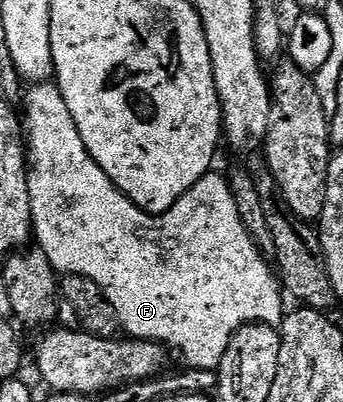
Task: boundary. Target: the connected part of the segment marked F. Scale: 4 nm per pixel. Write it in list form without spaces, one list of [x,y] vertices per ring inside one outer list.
[[[49,80],[39,81],[29,86],[31,89],[26,93],[26,113],[24,109],[24,133],[28,138],[28,176],[30,179],[30,220],[32,222],[32,237],[37,248],[48,255],[52,267],[62,275],[75,273],[84,275],[100,287],[100,291],[112,303],[116,311],[116,319],[123,334],[140,341],[153,341],[163,346],[171,345],[174,349],[182,352],[185,364],[192,369],[217,370],[218,364],[222,362],[224,351],[228,351],[228,343],[236,335],[238,329],[246,325],[273,325],[281,326],[284,316],[282,309],[283,290],[280,288],[279,278],[275,270],[264,256],[257,243],[248,235],[244,223],[240,219],[240,211],[236,211],[236,199],[230,190],[230,182],[224,176],[221,177],[217,171],[211,171],[202,177],[183,195],[173,207],[166,213],[146,213],[139,205],[134,205],[125,195],[115,187],[112,179],[104,175],[104,171],[92,159],[88,147],[84,145],[84,139],[80,137],[80,131],[76,127],[76,119],[72,119],[72,111],[68,109],[68,103],[64,101],[64,95],[59,91],[57,84]]]

